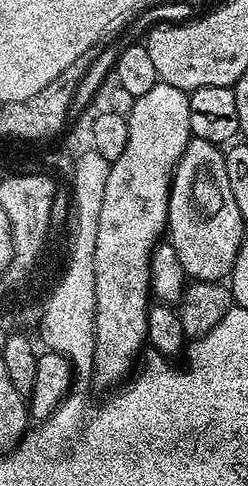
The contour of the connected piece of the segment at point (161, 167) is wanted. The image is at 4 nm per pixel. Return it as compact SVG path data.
M160 82L153 86L153 90L134 97L126 118L125 150L121 150L121 158L110 161L111 169L105 181L105 199L101 202L95 247L95 349L91 375L93 384L106 390L122 385L132 375L135 355L145 348L147 309L152 299L149 262L156 244L160 243L162 236L159 235L167 232L171 174L187 143L193 139L189 126L189 95L177 86Z

